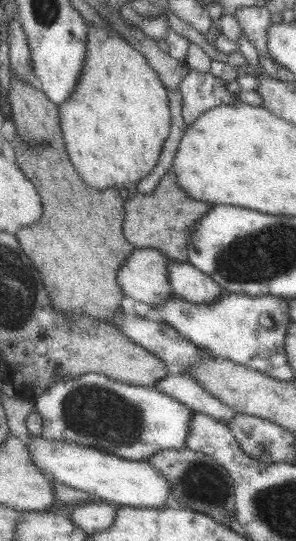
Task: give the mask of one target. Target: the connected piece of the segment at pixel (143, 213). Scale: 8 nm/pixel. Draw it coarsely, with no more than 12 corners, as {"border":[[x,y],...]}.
{"border":[[174,170],[148,196],[125,196],[124,236],[189,261],[196,220],[192,198]]}

